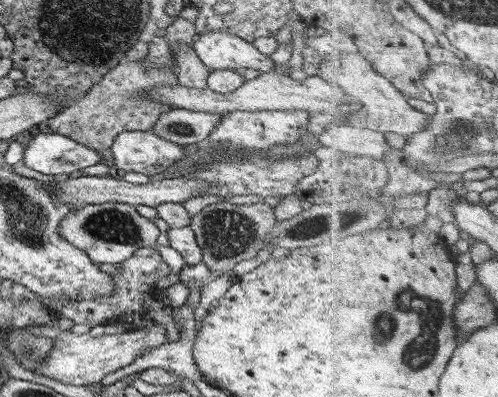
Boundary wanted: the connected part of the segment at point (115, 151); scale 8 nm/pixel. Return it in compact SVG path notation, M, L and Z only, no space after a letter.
M123 130L114 135L108 151L114 167L141 180L177 163L183 157L182 146L161 139L150 131Z

